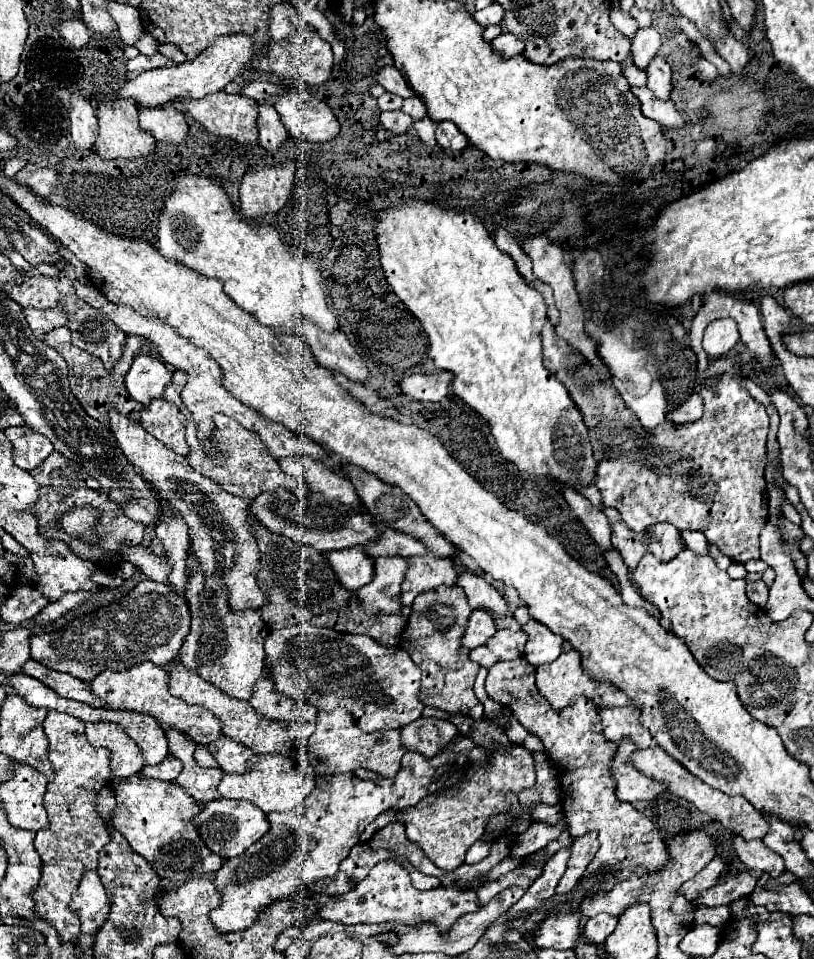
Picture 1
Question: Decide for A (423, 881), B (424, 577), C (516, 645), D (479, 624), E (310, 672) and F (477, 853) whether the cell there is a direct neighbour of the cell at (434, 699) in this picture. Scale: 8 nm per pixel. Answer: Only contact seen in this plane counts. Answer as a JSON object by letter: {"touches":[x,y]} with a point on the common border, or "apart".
{"A":"apart","B":{"touches":[431,590]},"C":{"touches":[472,660]},"D":{"touches":[463,633]},"E":{"touches":[419,669]},"F":"apart"}

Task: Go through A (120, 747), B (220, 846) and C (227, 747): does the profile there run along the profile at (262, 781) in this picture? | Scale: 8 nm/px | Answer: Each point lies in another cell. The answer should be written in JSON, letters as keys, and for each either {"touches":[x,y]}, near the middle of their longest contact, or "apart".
{"A":"apart","B":{"touches":[246,800]},"C":{"touches":[243,772]}}

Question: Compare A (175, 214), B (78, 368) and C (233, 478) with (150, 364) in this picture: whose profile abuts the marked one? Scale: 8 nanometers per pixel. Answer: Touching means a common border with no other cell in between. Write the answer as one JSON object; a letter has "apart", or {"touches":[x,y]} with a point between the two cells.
{"A":"apart","B":{"touches":[125,384]},"C":{"touches":[167,384]}}

